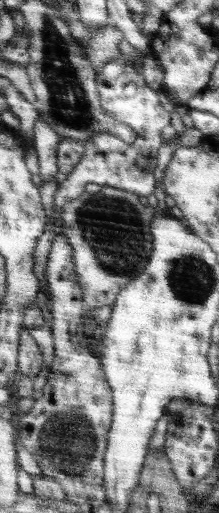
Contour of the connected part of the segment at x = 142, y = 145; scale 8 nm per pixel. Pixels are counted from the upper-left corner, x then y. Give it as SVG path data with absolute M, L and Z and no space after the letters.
M120 54L104 65L103 69L97 70L96 88L103 109L117 121L130 125L136 131L137 137L129 144L112 133L103 132L85 141L83 158L67 179L57 185L57 192L53 194L54 207L58 215L61 215L68 201L85 192L85 186L89 183L131 191L146 197L154 194L156 180L153 172L157 167L157 155L163 143L161 130L170 124L171 116L170 112L161 106L157 91L149 88L144 76L135 71L136 65L128 57Z

